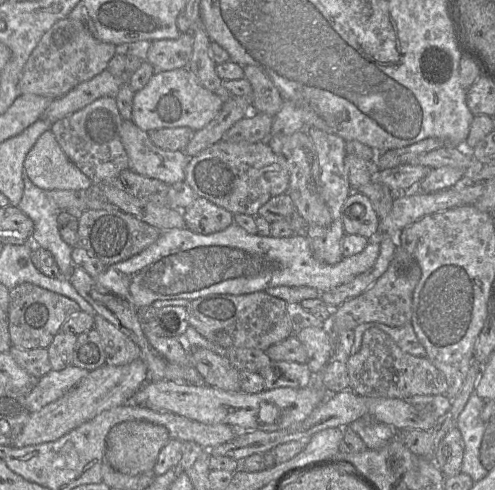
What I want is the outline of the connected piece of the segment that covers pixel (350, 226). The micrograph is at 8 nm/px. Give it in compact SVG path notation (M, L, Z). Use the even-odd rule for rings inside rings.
M351 192L345 200L342 221L345 234L361 235L369 240L373 234L379 233L380 218L370 199L360 192Z

